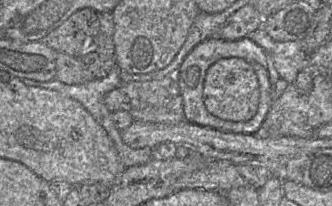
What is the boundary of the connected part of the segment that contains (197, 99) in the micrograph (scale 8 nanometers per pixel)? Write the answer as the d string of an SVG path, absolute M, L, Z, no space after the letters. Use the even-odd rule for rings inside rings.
M211 36L199 43L184 59L178 71L178 84L183 98L183 111L185 120L202 126L209 127L221 132L257 134L266 118L271 106L271 85L267 70L266 51L255 43L249 36L238 40L225 40L219 36ZM236 57L242 58L252 64L256 72L259 83L259 104L256 114L252 119L246 122L227 121L215 117L206 109L203 101L203 88L207 70L216 61L222 58Z

